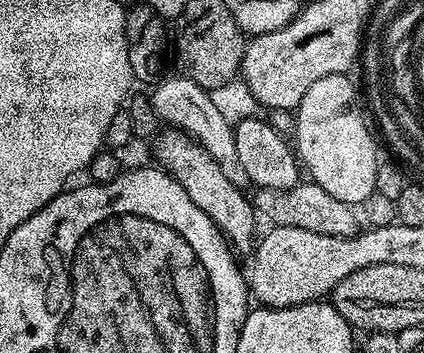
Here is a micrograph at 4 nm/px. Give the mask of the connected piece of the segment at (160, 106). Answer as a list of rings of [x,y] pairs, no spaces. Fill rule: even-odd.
[[[181,75],[174,78],[161,80],[151,92],[152,107],[160,119],[177,130],[182,130],[191,136],[209,153],[212,160],[216,161],[225,178],[240,190],[247,190],[251,183],[239,160],[236,145],[236,136],[233,126],[221,116],[219,110],[213,105],[209,92]]]

